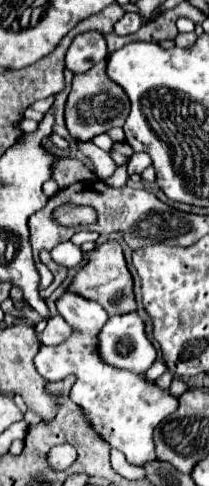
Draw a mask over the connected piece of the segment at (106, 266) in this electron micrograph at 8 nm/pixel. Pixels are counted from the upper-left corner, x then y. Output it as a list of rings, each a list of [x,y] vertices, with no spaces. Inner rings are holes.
[[[105,241],[97,249],[85,253],[85,265],[77,271],[77,275],[73,277],[67,291],[77,293],[85,299],[97,301],[99,305],[103,305],[103,309],[109,315],[125,315],[125,313],[133,313],[137,309],[135,295],[133,295],[133,277],[127,269],[123,249],[117,241]]]

